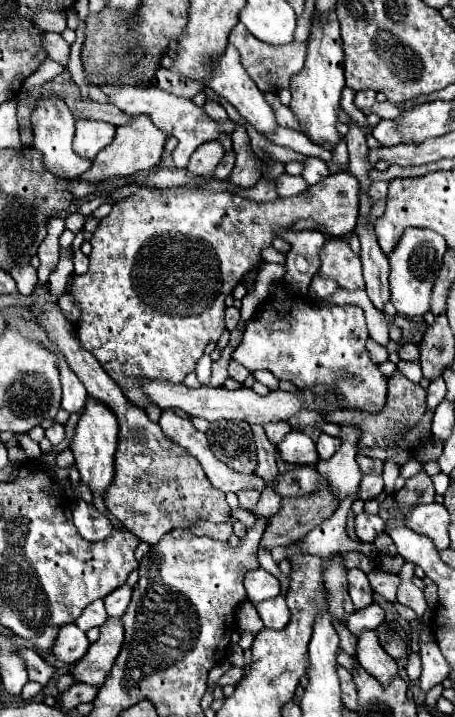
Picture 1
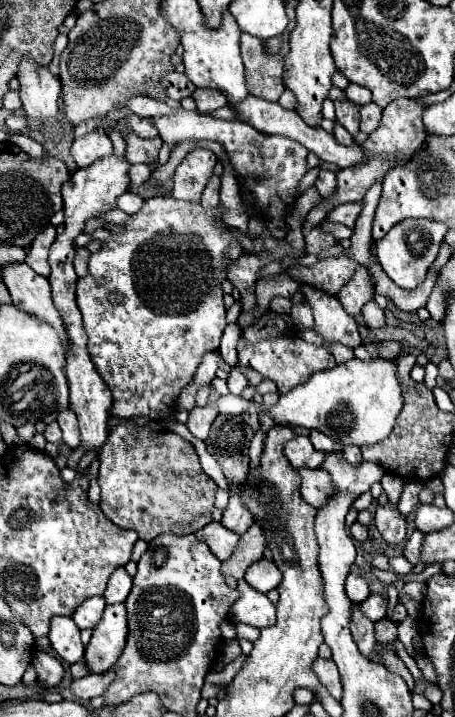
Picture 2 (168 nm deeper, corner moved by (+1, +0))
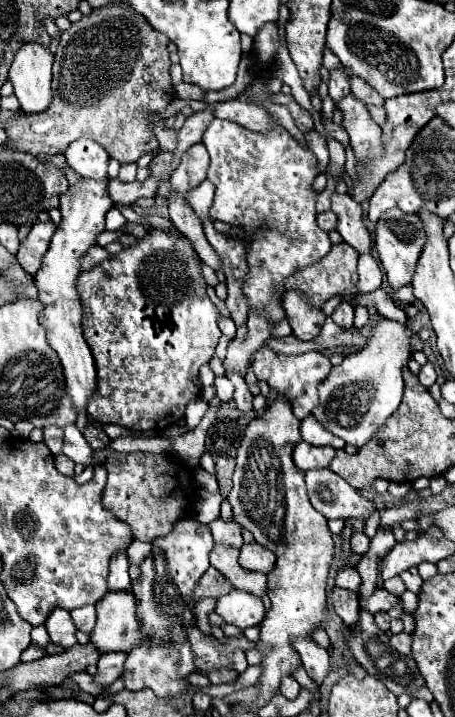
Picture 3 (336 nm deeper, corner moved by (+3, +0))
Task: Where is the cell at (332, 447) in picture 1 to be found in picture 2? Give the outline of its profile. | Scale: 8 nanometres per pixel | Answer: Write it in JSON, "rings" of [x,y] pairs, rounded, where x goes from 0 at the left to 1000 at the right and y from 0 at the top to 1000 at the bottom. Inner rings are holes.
{"rings":[[[684,600],[679,611],[684,611],[684,619],[705,630],[745,630],[754,625],[745,616],[727,614],[723,608],[714,608],[710,603],[697,603],[697,600]]]}

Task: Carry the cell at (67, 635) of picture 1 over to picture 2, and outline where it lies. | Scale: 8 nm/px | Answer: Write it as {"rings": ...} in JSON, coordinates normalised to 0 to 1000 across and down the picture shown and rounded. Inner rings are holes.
{"rings":[[[121,859],[112,865],[112,881],[108,881],[108,893],[116,907],[130,912],[130,918],[138,918],[143,923],[160,926],[174,923],[182,918],[182,898],[174,890],[174,876],[160,868],[160,862],[147,859]]]}

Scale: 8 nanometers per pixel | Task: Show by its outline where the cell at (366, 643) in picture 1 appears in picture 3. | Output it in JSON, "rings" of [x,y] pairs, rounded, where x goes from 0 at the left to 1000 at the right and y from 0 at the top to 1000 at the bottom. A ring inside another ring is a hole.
{"rings":[[[732,820],[727,837],[732,837],[732,848],[736,848],[741,859],[763,873],[785,873],[785,868],[789,868],[789,834],[785,834],[785,828],[771,823]]]}

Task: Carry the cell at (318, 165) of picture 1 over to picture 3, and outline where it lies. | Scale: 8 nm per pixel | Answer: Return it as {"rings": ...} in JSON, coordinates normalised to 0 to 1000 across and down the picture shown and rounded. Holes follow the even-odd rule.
{"rings":[[[732,271],[727,273],[727,293],[741,298],[741,315],[736,321],[749,326],[749,332],[776,343],[789,354],[811,354],[820,346],[815,326],[798,312],[793,301],[793,285],[780,282],[767,271]]]}

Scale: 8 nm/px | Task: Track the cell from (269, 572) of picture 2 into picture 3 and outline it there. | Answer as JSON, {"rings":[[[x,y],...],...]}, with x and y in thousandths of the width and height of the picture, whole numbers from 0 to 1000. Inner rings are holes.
{"rings":[[[565,756],[534,759],[530,762],[530,773],[525,773],[525,787],[538,795],[591,801],[600,795],[600,789],[604,789],[604,773],[591,764],[578,764]]]}

